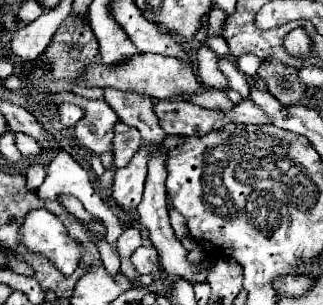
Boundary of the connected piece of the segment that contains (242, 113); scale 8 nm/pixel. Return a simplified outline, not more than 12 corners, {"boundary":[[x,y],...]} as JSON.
{"boundary":[[242,100],[228,114],[220,114],[224,122],[270,124],[268,114]]}

